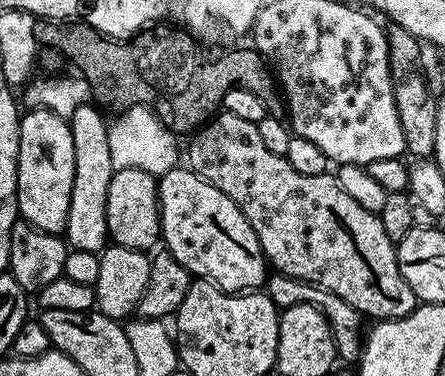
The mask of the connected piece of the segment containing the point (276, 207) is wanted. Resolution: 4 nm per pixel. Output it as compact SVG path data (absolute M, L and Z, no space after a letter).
M217 113L187 142L187 169L214 184L214 188L238 204L242 216L250 220L250 228L254 228L254 236L258 236L258 244L273 271L308 282L326 292L334 292L334 296L342 296L350 308L358 308L358 312L368 320L404 318L416 309L416 293L406 280L402 280L396 259L396 243L386 236L380 216L366 212L366 208L359 206L351 196L346 196L331 173L302 176L302 172L294 172L284 155L266 152L255 122L242 120L233 114Z

